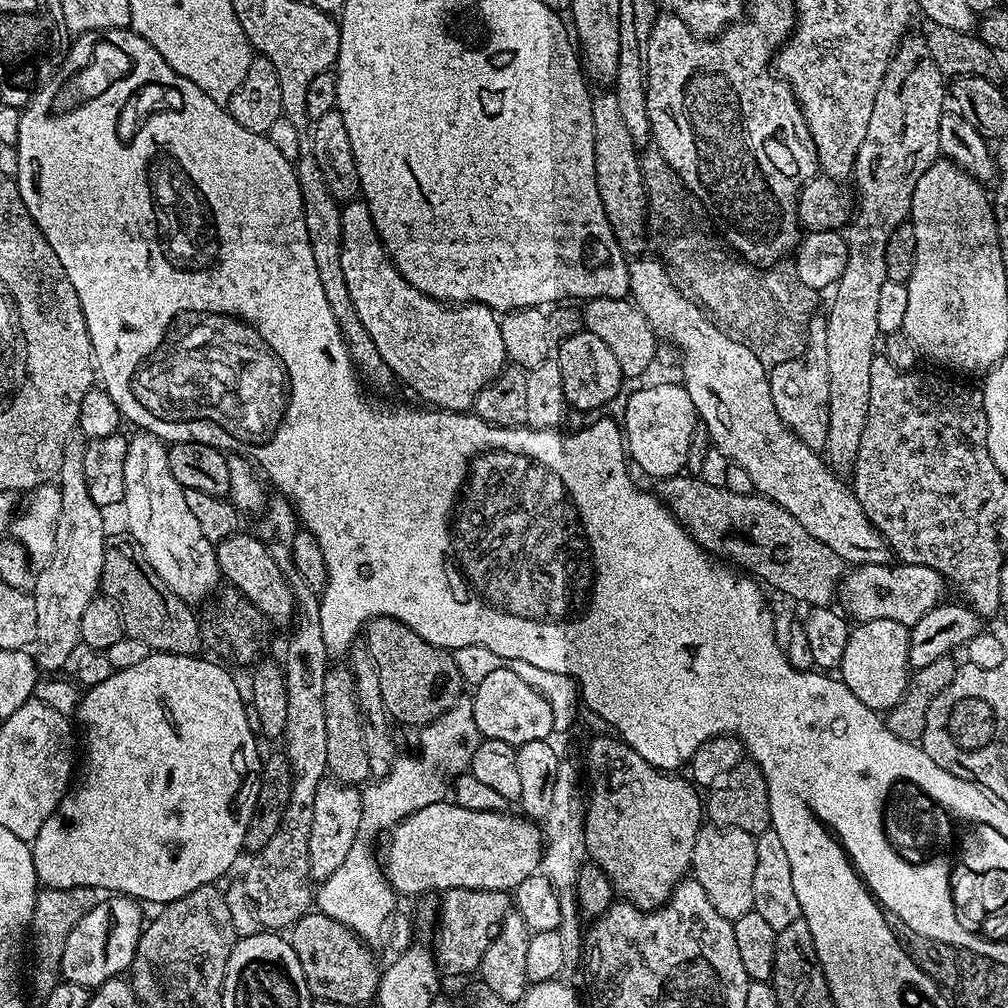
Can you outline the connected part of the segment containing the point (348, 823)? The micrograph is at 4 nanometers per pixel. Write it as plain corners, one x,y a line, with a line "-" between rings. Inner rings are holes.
325,778
314,794
314,819
310,826
310,870
309,877
313,881
323,882
346,862
346,854
350,854
350,846
361,839
360,823
362,822
362,792
359,787
342,784
338,780

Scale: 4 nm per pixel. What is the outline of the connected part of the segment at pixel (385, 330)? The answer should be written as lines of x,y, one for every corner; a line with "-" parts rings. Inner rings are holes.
363,199
347,201
340,217
342,278
346,278
350,302
389,373
417,392
425,405
445,412
468,412
479,392
506,366
497,313
485,304
453,306
414,290
393,264

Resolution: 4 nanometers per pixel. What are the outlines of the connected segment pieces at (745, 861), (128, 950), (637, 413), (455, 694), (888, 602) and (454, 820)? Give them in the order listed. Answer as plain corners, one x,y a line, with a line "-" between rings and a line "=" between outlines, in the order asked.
708,822
696,835
692,851
691,875
706,890
710,906
727,920
742,918
742,914
753,911
754,862
756,861
756,837
746,830
720,828
=
108,894
97,899
96,905
82,918
78,918
78,926
74,926
74,930
70,930
70,938
66,938
66,946
62,946
59,975
67,983
77,984
89,990
99,988
107,980
123,977
132,967
132,959
140,941
140,933
146,927
146,915
144,916
144,912
140,908
143,908
141,901
133,900
130,896
=
683,383
637,387
630,394
622,415
622,431
631,463
655,478
681,475
688,462
690,438
697,422
696,407
694,402
690,402
690,394
684,389
=
376,616
373,620
369,620
366,625
366,636
367,632
366,647
374,658
374,666
378,666
378,682
382,686
384,709
388,711
393,721
423,726
434,722
458,703
465,688
464,676
460,673
455,658
452,657
455,655
446,654
445,649
426,642
426,638
414,634
410,626
406,626
400,620
395,620
393,616
=
903,562
861,564
845,571
838,589
838,604
856,622
893,620
911,626
918,622
918,618
922,618
922,614
930,614
930,610
941,604
945,599
944,587
944,577
930,566
=
447,799
430,806
422,806
422,810
410,814
401,824
391,829
387,837
388,857
383,857
382,867
392,891
404,897
418,896
431,888
437,888
437,893
440,894
447,892
449,888
473,888
483,892
515,890
518,882
530,878
530,874
534,874
541,867
544,859
544,838
539,823
520,814
508,815
507,811
466,810
461,804
449,802

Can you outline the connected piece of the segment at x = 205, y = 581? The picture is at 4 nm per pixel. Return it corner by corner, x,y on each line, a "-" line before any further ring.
137,431
128,441
126,450
126,482
124,483
124,499
122,509
128,515
127,535
136,541
146,554
146,562
154,566
158,578
174,590
181,598
189,602
204,600
216,588
216,583
221,583
220,567
216,561
214,544
208,541
194,514
186,506
185,488
180,485
170,474
170,462
168,461
168,448
165,441
160,440
152,432

